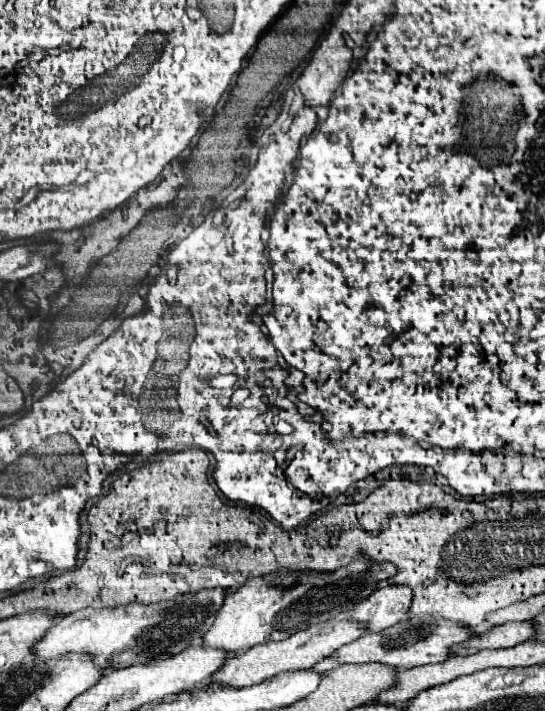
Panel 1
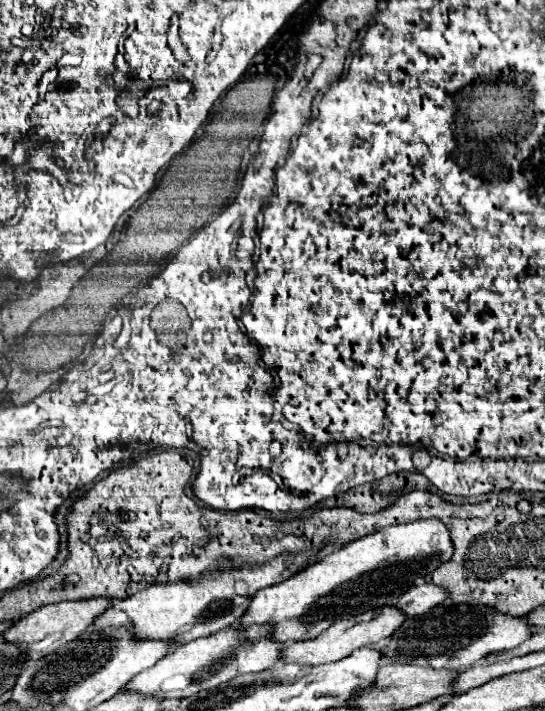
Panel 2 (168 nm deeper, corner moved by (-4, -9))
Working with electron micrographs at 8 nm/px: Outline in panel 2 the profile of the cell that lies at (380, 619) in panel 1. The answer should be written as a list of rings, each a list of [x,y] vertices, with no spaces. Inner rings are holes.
[[[422,583],[410,587],[404,595],[400,595],[396,607],[404,613],[404,617],[416,617],[416,615],[424,615],[444,599],[446,599],[446,591],[442,587],[436,587],[432,583]]]

